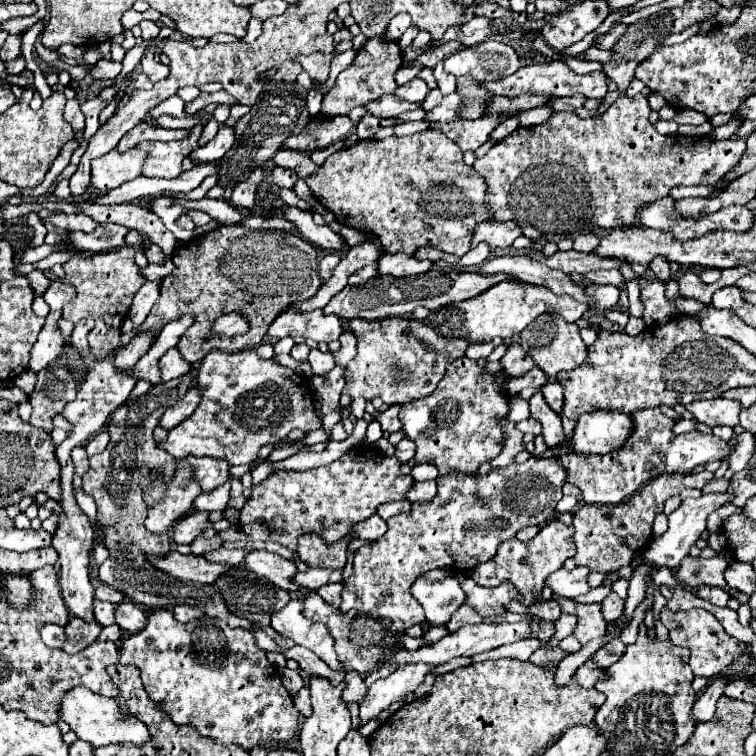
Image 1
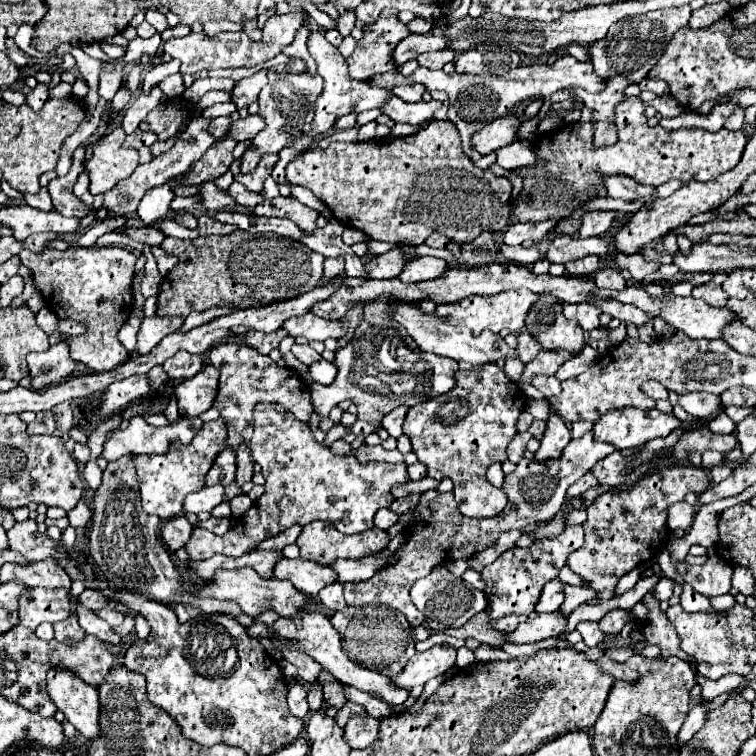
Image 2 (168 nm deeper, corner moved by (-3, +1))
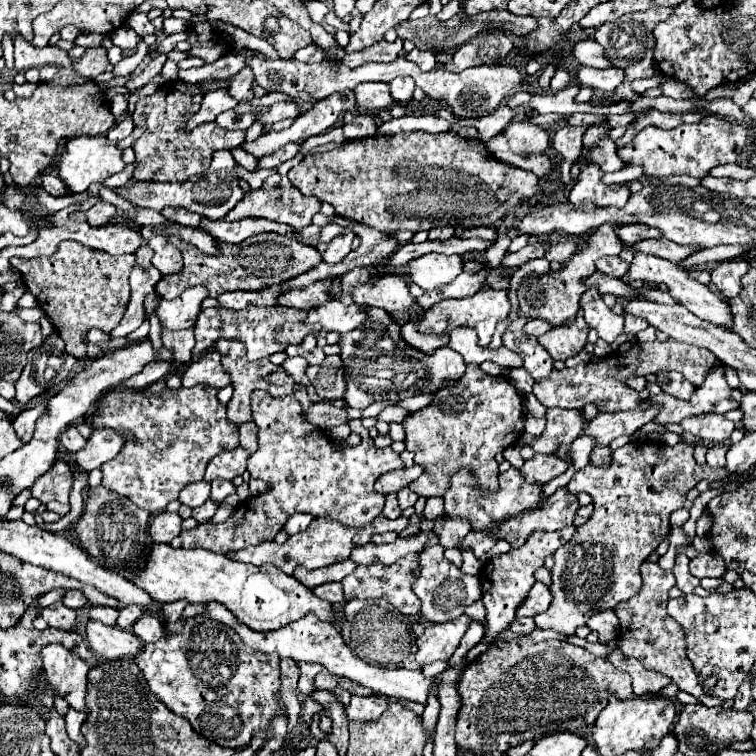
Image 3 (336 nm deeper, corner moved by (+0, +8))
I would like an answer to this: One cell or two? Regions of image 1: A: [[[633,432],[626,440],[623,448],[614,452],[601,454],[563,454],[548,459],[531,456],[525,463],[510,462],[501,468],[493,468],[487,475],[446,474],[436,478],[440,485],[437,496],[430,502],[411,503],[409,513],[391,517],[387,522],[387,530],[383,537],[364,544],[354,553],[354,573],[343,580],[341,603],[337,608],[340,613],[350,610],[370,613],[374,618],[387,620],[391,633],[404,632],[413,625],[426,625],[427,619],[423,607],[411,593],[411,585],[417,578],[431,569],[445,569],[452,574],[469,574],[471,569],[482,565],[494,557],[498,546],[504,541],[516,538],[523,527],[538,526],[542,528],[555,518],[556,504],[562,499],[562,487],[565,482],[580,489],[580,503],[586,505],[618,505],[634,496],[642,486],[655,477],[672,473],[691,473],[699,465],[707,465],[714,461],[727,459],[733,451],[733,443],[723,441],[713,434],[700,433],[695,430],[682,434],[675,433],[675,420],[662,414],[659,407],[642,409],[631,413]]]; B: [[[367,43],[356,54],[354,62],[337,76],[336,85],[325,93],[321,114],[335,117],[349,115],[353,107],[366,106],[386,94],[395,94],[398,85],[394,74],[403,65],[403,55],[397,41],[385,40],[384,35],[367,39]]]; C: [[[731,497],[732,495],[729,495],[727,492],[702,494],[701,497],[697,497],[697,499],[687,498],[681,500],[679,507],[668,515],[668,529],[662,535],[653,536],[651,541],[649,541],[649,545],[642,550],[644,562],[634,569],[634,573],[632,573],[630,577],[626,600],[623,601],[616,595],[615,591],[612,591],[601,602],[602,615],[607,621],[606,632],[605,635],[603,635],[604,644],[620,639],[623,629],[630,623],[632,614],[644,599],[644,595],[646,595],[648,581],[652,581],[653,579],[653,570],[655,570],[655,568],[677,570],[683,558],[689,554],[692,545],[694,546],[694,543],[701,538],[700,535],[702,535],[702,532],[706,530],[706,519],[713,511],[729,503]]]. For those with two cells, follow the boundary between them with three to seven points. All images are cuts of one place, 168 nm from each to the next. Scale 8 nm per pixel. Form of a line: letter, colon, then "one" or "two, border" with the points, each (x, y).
A: two, border (555, 457), (555, 460), (565, 470), (566, 481)
B: one
C: two, border (625, 601), (621, 614), (616, 619), (607, 622)

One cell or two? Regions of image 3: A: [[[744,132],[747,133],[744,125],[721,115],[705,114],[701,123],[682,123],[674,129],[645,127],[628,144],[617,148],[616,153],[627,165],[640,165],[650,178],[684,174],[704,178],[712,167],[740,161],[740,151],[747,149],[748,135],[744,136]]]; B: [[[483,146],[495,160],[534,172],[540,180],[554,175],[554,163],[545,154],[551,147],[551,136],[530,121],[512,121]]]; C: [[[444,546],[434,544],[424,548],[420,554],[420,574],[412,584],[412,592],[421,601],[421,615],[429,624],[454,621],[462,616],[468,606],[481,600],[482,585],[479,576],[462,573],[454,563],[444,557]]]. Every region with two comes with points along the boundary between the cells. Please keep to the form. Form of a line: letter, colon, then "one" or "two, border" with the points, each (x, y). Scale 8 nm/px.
A: one
B: one
C: one

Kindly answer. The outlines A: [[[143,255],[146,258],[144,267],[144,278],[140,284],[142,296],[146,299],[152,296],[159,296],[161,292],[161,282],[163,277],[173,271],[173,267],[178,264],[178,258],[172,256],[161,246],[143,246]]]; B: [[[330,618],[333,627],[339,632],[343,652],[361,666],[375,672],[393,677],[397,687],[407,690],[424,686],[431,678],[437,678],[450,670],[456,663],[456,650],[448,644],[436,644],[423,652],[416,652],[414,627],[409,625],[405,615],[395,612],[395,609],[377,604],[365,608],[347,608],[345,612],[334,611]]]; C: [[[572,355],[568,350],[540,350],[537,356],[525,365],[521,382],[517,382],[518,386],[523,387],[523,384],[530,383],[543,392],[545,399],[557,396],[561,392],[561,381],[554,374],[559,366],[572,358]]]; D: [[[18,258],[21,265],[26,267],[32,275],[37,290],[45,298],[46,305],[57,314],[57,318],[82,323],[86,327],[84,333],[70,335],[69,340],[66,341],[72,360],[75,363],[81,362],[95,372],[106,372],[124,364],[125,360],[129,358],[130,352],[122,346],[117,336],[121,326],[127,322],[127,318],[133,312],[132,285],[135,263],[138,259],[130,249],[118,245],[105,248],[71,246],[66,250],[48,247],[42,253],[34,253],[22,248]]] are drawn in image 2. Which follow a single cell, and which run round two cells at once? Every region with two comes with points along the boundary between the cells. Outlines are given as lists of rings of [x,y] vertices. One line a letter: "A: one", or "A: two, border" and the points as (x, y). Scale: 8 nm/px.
A: two, border (152, 247), (150, 251), (162, 277)
B: two, border (416, 652), (404, 665), (393, 677)
C: two, border (554, 375), (535, 374), (530, 379), (530, 383)
D: one

